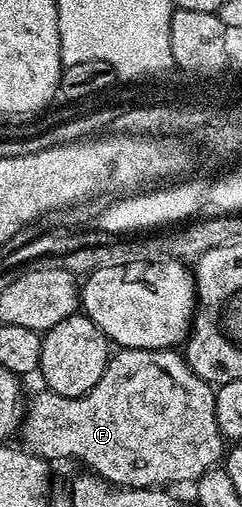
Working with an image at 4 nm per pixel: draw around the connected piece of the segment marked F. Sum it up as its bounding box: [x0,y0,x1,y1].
[19,348,223,489]

